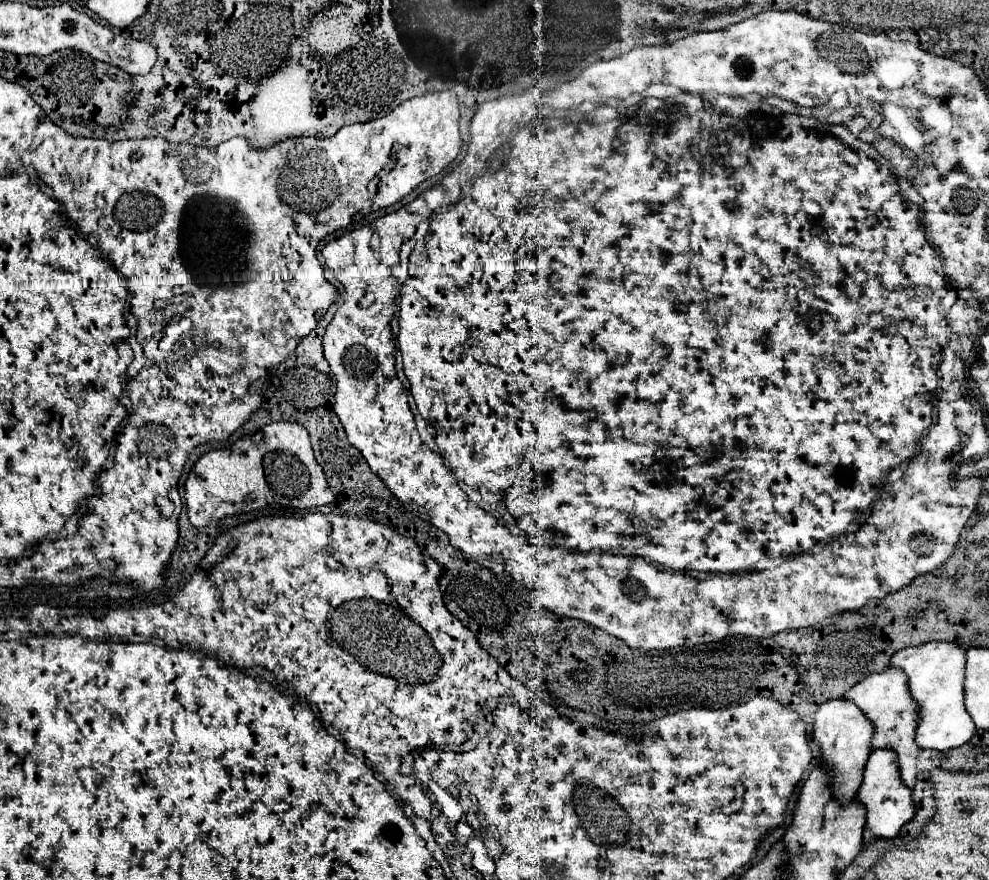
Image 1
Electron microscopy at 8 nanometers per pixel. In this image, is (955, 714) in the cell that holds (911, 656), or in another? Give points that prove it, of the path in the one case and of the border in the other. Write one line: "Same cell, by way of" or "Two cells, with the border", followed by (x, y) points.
Same cell, by way of (936, 684)

